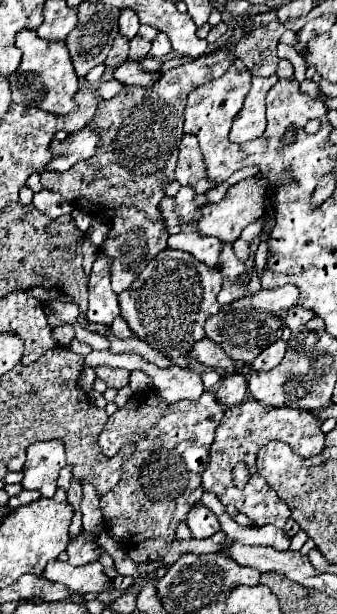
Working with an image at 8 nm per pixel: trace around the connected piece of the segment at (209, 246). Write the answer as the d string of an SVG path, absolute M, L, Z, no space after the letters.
M199 231L195 233L185 233L179 241L179 235L171 235L169 237L169 243L167 247L171 249L181 249L191 253L197 261L203 261L205 265L211 265L215 267L217 265L217 259L219 259L219 249L221 249L221 241L215 239L215 237L209 237L209 235L203 235Z

